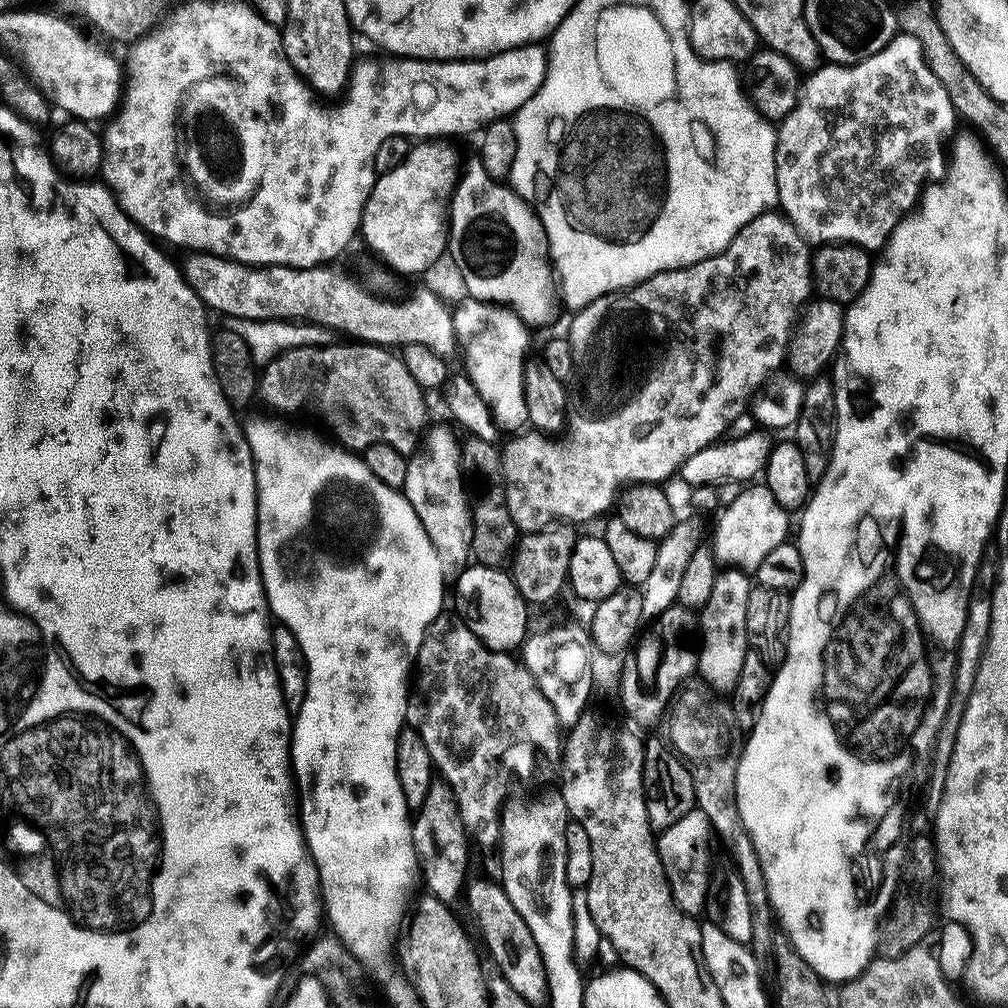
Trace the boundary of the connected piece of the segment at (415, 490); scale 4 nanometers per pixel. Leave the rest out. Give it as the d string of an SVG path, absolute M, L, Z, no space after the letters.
M436 424L423 433L422 447L409 457L402 487L448 574L464 572L472 556L472 508L460 473L460 458L461 442L456 441L455 434L446 425Z

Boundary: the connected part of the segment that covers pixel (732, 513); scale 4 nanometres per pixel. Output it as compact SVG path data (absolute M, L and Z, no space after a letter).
M756 483L748 486L753 488L745 487L740 496L734 498L734 502L723 505L716 533L712 536L712 544L710 543L715 559L732 570L754 570L762 562L762 558L766 558L766 554L774 550L774 546L789 539L789 513L776 501L774 494L770 494L767 483Z

